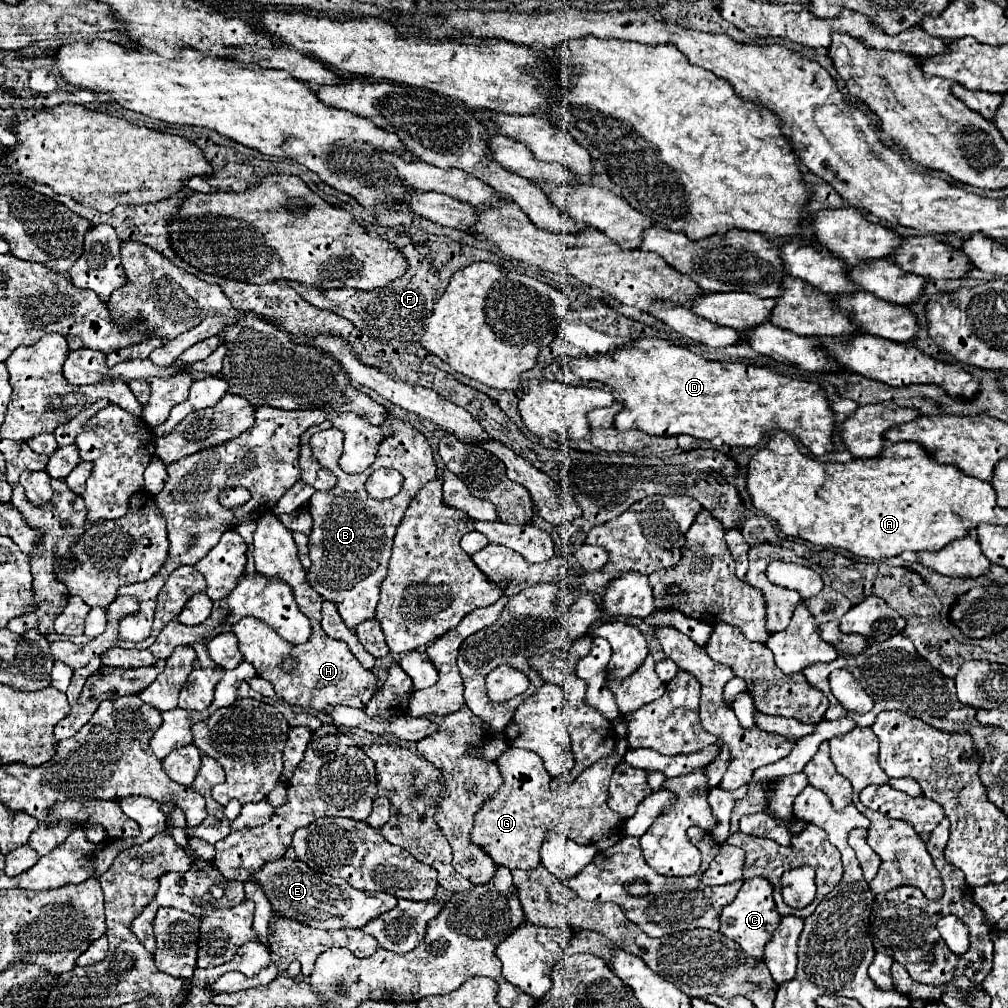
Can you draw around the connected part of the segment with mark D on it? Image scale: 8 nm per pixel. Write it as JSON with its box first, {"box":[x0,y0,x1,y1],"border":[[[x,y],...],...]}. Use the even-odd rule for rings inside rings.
{"box":[566,337,834,461],"border":[[[658,337],[638,339],[604,355],[576,357],[566,361],[566,367],[576,377],[600,381],[616,393],[624,405],[614,419],[614,427],[620,431],[640,429],[656,437],[686,433],[708,441],[722,437],[730,447],[756,447],[770,431],[782,429],[796,435],[822,461],[834,453],[834,411],[818,383],[792,379],[756,365],[708,361]]]}

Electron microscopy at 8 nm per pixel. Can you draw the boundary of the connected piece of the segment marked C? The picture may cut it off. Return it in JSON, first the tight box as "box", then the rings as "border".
{"box":[720,879,780,959],"border":[[[746,879],[742,889],[738,891],[736,899],[724,907],[720,915],[720,933],[728,939],[734,939],[742,951],[754,959],[760,959],[764,955],[766,943],[770,943],[772,933],[778,929],[780,915],[776,911],[776,903],[772,899],[772,885],[766,879]]]}

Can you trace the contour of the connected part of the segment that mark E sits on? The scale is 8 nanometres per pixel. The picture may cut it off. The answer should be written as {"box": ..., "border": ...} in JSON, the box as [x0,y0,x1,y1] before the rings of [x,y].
{"box":[250,855,398,929],"border":[[[282,855],[278,861],[264,863],[264,867],[260,867],[250,879],[260,885],[260,889],[272,903],[274,915],[286,915],[286,919],[298,919],[298,923],[306,923],[308,927],[316,929],[362,929],[368,921],[378,919],[398,903],[396,897],[388,893],[360,891],[340,877],[316,873],[292,855]]]}

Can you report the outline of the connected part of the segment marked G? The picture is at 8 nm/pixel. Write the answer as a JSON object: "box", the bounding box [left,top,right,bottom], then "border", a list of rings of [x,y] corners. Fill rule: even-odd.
{"box":[472,737,628,869],"border":[[[618,737],[612,757],[606,757],[600,763],[588,767],[570,785],[562,785],[560,789],[550,791],[548,787],[550,775],[546,775],[542,759],[532,751],[520,747],[508,747],[496,761],[504,777],[504,785],[476,813],[472,841],[476,845],[482,845],[496,865],[508,869],[534,869],[540,863],[538,851],[542,837],[550,829],[558,833],[564,831],[570,839],[582,845],[596,843],[598,837],[610,837],[618,833],[626,819],[618,817],[606,805],[606,793],[610,775],[626,751],[628,751],[626,739]]]}

